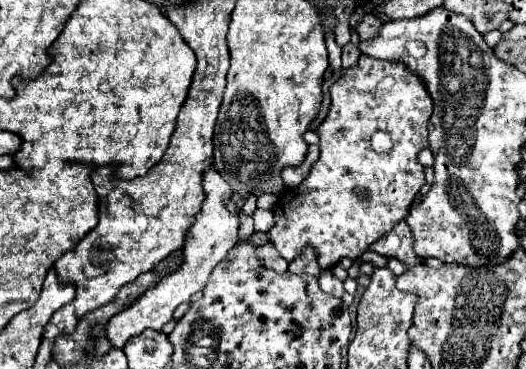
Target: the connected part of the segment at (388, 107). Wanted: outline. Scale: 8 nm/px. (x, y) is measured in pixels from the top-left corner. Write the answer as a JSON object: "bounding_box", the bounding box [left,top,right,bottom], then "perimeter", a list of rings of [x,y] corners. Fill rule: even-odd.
{"bounding_box":[267,54,433,268],"perimeter":[[[361,54],[357,66],[349,68],[349,70],[343,70],[341,78],[331,86],[331,110],[327,114],[327,118],[323,120],[323,124],[317,128],[317,134],[321,138],[319,142],[319,148],[321,148],[321,156],[319,160],[313,164],[309,176],[297,186],[297,188],[287,188],[281,196],[281,202],[277,202],[275,206],[275,226],[267,232],[269,236],[269,244],[273,244],[273,248],[287,260],[291,262],[305,246],[313,246],[315,252],[317,252],[317,260],[319,260],[319,266],[321,268],[331,268],[335,266],[343,256],[355,260],[359,258],[375,240],[379,240],[385,232],[389,232],[397,222],[405,220],[405,216],[409,214],[411,210],[411,204],[415,200],[415,194],[419,192],[419,188],[425,184],[425,174],[423,174],[423,166],[417,162],[417,154],[427,148],[427,120],[433,112],[433,102],[425,90],[425,84],[411,72],[407,72],[407,68],[403,64],[393,64],[393,62],[387,62],[387,60],[375,60],[371,56],[365,56]],[[357,192],[367,192],[369,198],[367,200],[359,200],[357,198]]]}

